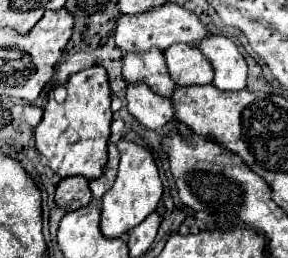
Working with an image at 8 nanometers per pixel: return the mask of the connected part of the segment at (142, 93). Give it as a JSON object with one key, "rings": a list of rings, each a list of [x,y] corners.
{"rings":[[[127,83],[125,89],[129,113],[147,129],[159,129],[175,117],[167,97],[159,97],[145,83]]]}

